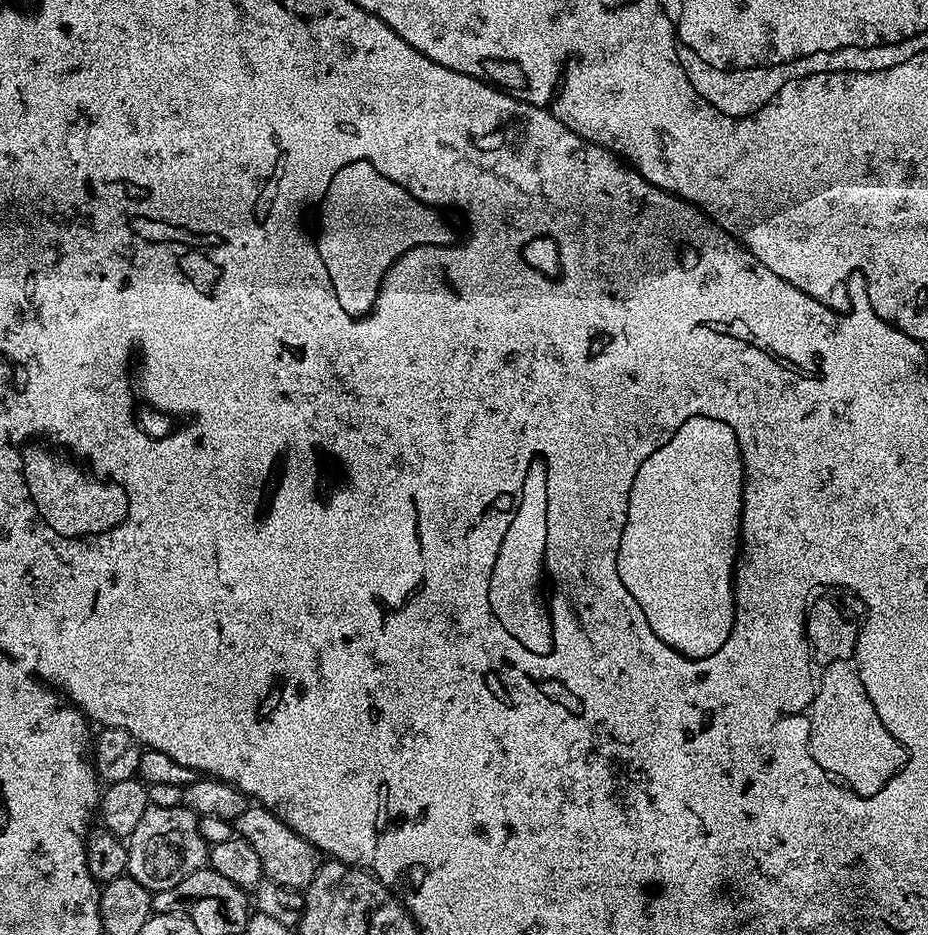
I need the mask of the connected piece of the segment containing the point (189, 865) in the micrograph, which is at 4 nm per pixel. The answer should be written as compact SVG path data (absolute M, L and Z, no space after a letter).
M151 805L142 814L138 826L126 837L128 849L127 875L132 877L150 893L170 890L182 882L182 878L190 878L190 874L208 864L210 845L199 833L199 819L196 813L186 807L162 809Z

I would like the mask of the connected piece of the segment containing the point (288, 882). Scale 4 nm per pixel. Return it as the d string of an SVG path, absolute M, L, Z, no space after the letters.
M250 806L234 821L234 832L239 839L254 846L254 854L262 862L265 877L287 888L307 889L308 883L316 877L322 860L310 842L306 842L294 829L286 826L268 808Z

